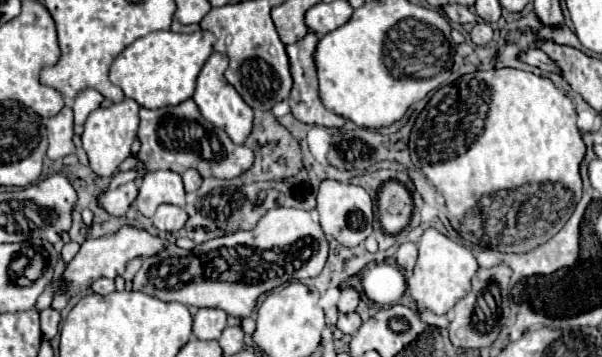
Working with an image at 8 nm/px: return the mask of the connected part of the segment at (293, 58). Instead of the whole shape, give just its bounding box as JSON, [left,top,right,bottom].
[287,31,345,127]

